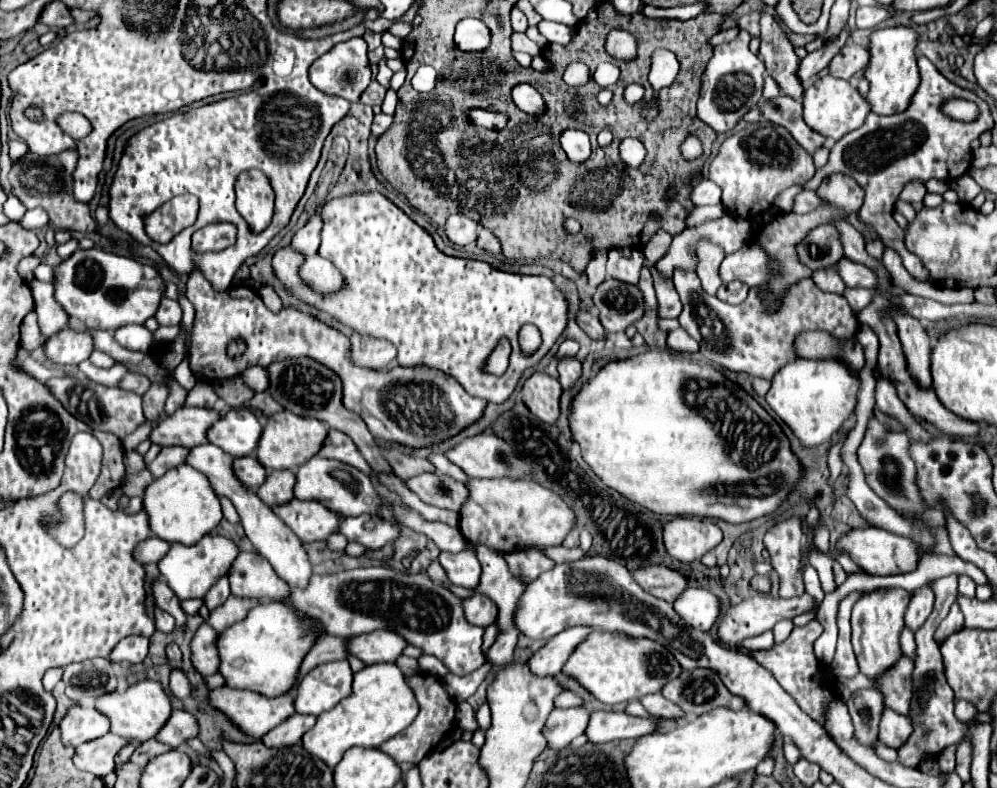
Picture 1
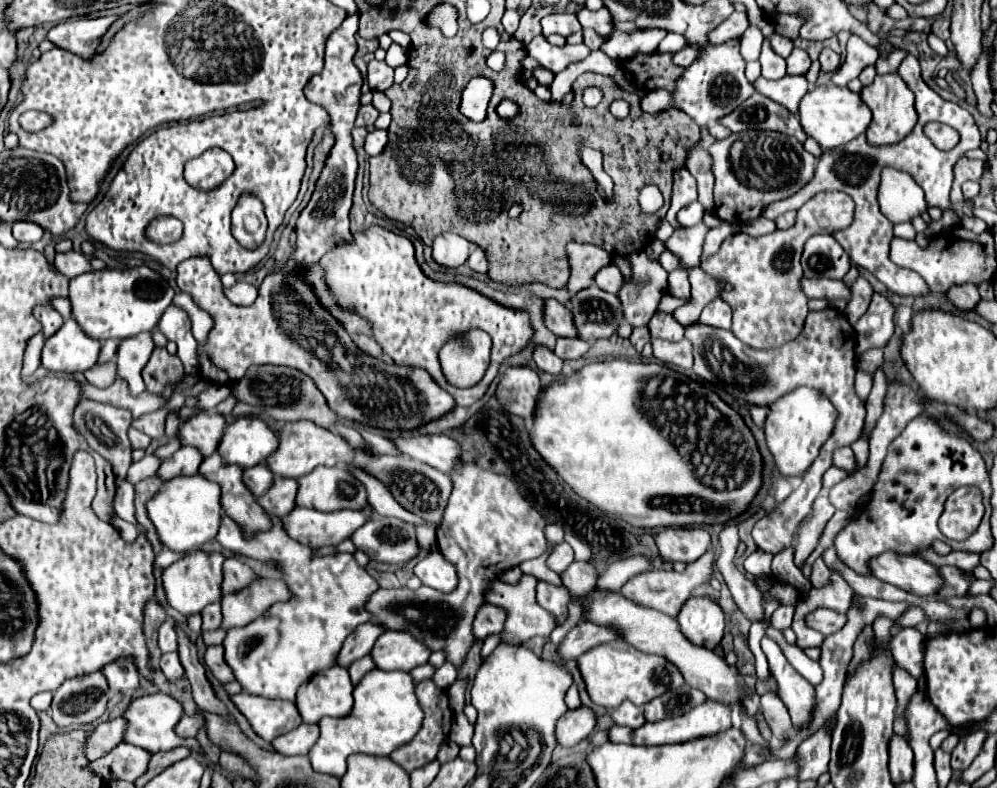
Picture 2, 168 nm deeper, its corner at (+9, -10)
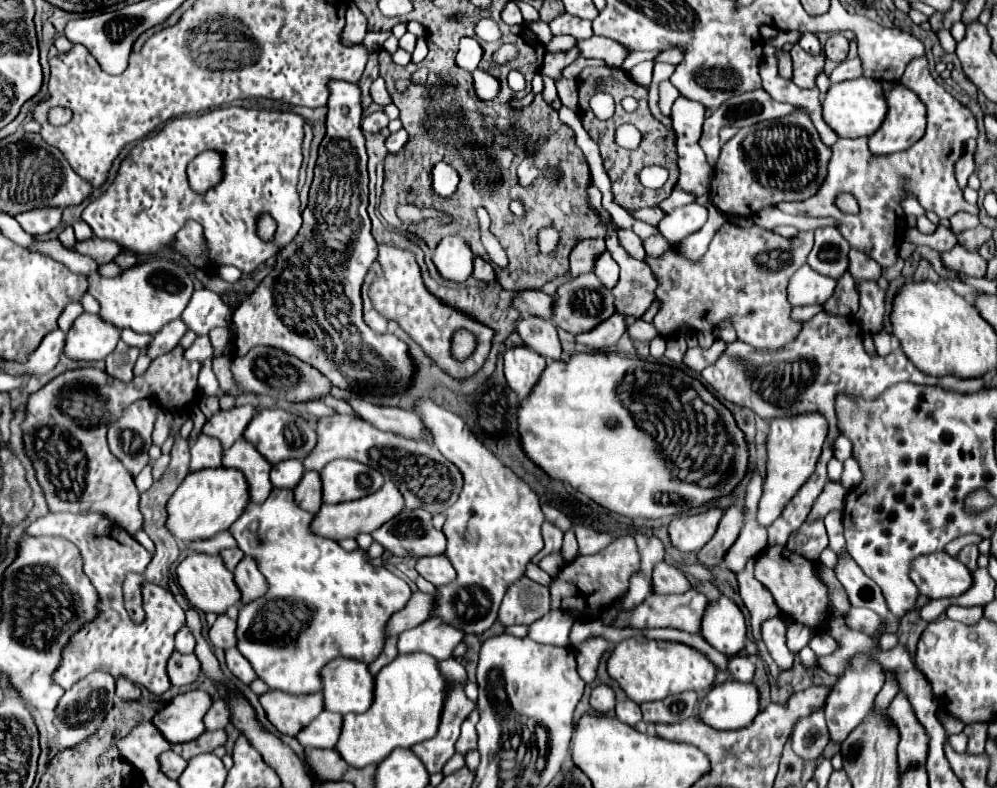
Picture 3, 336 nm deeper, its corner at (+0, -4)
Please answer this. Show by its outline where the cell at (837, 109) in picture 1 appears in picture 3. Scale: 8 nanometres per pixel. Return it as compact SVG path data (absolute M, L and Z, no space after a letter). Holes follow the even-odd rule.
M854 78L840 84L834 84L828 94L822 100L824 106L824 120L826 124L840 134L840 138L860 138L860 136L872 136L884 122L884 116L888 112L886 96L882 90L882 84L878 80L868 78Z

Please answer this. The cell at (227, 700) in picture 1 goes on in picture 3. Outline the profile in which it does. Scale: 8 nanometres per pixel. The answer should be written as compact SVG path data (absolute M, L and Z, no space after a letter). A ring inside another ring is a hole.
M274 692L260 696L262 708L268 720L280 734L296 736L304 726L308 726L320 712L324 712L324 696L316 694L286 694Z

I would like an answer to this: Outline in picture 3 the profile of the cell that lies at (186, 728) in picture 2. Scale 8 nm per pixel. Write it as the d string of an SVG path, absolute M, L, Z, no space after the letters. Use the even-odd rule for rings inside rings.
M216 700L214 706L206 714L206 730L226 728L230 724L230 716L232 716L232 710L228 708L228 702L226 700Z

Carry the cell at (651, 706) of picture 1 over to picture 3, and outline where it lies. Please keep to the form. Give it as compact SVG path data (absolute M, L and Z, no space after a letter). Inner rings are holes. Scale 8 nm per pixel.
M624 700L624 702L618 702L616 704L616 718L620 722L626 722L630 726L636 726L640 720L642 720L642 712L640 712L640 706L632 700Z

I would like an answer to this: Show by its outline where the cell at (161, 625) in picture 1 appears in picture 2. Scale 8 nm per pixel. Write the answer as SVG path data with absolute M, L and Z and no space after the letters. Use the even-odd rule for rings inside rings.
M163 622L159 628L159 648L163 652L173 652L177 646L177 636L171 622Z

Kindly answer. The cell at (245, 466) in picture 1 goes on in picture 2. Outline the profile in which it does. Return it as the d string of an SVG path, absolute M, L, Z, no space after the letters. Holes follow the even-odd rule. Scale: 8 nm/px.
M257 464L253 468L247 468L243 472L243 482L245 486L253 492L255 498L263 496L263 492L267 492L267 488L273 484L273 474L269 472L267 466L263 464Z

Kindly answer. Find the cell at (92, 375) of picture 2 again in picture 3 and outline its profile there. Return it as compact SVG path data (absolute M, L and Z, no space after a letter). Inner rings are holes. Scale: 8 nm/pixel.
M120 340L116 350L106 358L106 372L114 378L120 378L122 382L130 382L134 378L132 370L134 370L138 354L140 350L134 350Z

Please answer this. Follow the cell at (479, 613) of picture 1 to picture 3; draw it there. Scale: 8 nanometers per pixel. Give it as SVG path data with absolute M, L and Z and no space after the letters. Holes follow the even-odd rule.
M530 578L516 580L500 606L498 620L504 626L532 624L550 612L550 592L546 586L532 582Z

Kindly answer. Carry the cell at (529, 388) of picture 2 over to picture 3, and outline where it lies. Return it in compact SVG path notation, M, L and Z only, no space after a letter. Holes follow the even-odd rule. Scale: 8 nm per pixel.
M528 346L508 348L504 352L504 376L518 398L526 398L526 394L530 394L544 368L546 360L540 354L534 354Z

